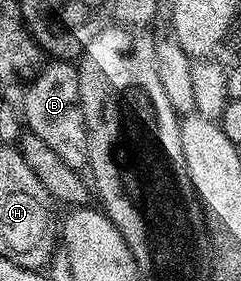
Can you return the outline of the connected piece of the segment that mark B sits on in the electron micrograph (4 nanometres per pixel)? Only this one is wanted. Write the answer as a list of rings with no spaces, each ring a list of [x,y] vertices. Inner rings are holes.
[[[71,61],[48,62],[39,74],[26,84],[24,91],[27,91],[23,95],[23,119],[27,122],[25,124],[26,130],[41,137],[41,141],[45,141],[45,145],[49,145],[49,149],[53,149],[53,153],[57,153],[57,157],[61,157],[61,161],[65,161],[65,165],[76,169],[86,168],[89,163],[87,127],[83,124],[83,107],[79,103],[79,72],[76,64]]]

